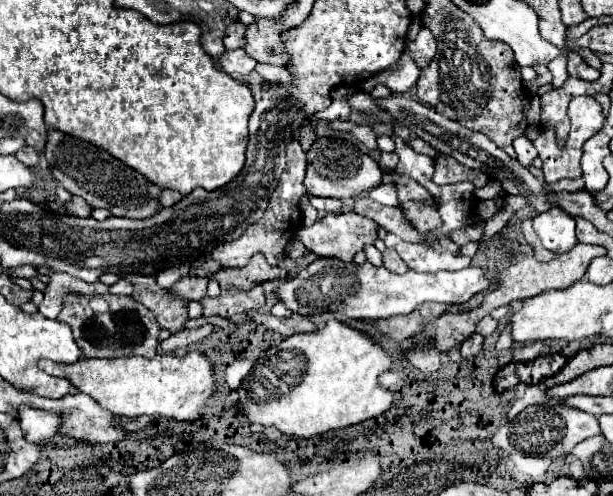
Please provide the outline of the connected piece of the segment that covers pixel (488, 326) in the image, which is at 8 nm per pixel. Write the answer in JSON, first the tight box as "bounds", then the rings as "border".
{"bounds":[475,316,497,338],"border":[[[485,316],[483,320],[479,320],[479,324],[475,328],[475,332],[481,334],[481,336],[485,336],[485,338],[491,336],[495,330],[497,330],[497,320],[493,320],[491,316]]]}

